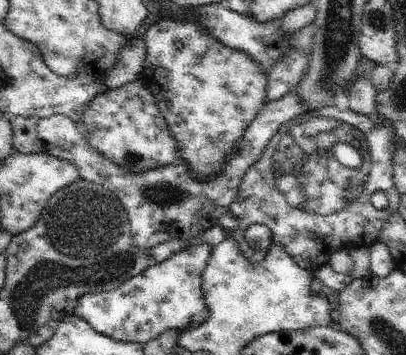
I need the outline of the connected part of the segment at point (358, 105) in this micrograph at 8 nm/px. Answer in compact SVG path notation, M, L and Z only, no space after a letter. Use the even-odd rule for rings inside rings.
M366 77L354 80L346 90L349 98L349 108L357 114L368 116L375 124L382 124L384 119L377 110L377 91Z

